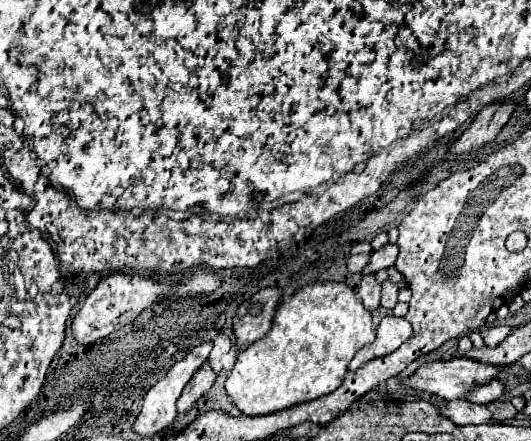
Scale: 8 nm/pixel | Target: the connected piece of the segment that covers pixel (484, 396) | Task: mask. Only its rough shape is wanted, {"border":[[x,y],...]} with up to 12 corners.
{"border":[[496,378],[472,388],[466,400],[490,404],[504,396],[504,384]]}

